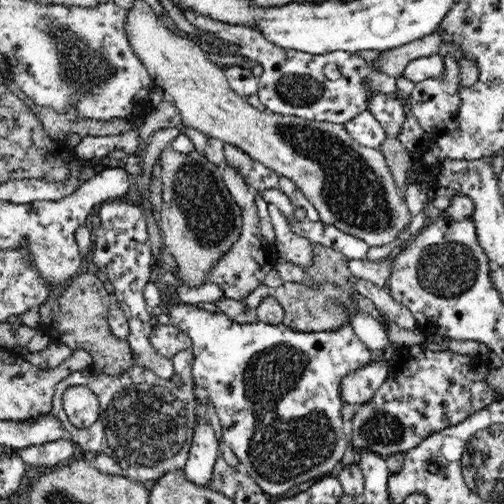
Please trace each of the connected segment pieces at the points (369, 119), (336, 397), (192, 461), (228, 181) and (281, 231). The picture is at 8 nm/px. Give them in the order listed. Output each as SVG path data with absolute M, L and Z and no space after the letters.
M370 110L358 113L358 116L343 125L358 144L368 148L380 148L387 138L384 127L377 121L377 118Z
M181 293L174 302L164 301L164 313L193 343L191 375L195 384L208 391L220 419L223 440L236 454L241 468L265 492L282 497L308 480L329 475L342 460L349 441L342 429L341 380L370 364L371 351L359 340L350 323L321 332L306 332L294 342L298 350L280 350L280 328L268 323L240 324L224 314L212 314L188 304Z
M207 419L197 422L190 444L186 464L182 468L186 478L200 488L210 489L210 476L221 452L216 432Z
M223 167L223 179L234 202L242 209L242 232L234 246L214 264L207 283L216 284L225 293L226 298L244 301L257 287L264 282L268 273L274 270L272 255L260 256L260 248L266 248L266 242L260 240L259 219L256 218L256 198L254 191L246 184L245 178L235 168Z
M270 204L268 210L276 234L274 244L276 253L284 260L294 262L303 269L310 268L313 261L314 241L309 242L306 238L292 232L286 222L286 217L277 206Z

